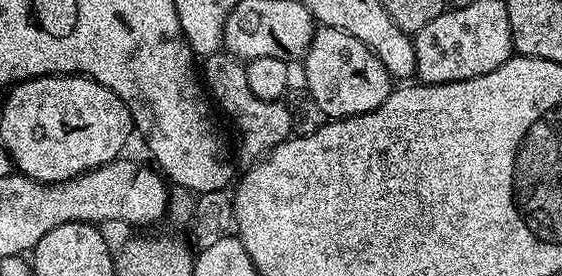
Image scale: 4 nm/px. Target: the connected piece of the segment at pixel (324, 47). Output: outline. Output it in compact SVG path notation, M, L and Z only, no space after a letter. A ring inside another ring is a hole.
M319 27L304 57L306 88L326 118L359 116L376 110L392 91L390 72L364 42L339 28Z

